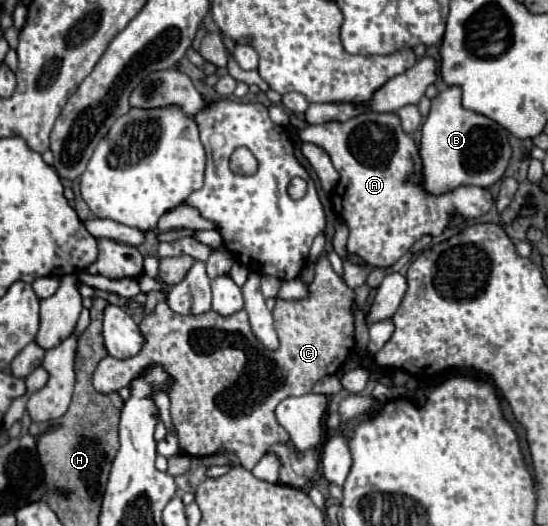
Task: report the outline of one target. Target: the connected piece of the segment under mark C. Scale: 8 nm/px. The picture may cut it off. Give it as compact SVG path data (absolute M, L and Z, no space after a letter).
M322 255L316 263L316 275L310 285L310 295L296 301L276 299L274 307L274 329L280 339L280 347L276 351L268 351L262 343L252 335L250 325L246 321L246 311L238 311L236 315L222 317L214 311L204 315L176 315L170 311L168 303L158 303L156 311L142 319L140 333L144 337L144 345L138 355L130 359L104 357L94 371L94 387L100 393L112 393L122 387L128 387L130 381L140 375L146 365L160 363L174 377L174 385L170 389L170 417L174 423L174 431L178 437L178 445L182 453L190 457L208 457L220 451L232 451L244 469L254 469L260 457L274 443L284 443L294 455L302 457L302 453L292 445L286 429L276 423L274 409L276 405L290 395L306 395L312 391L314 383L324 375L336 373L350 351L354 349L354 317L350 313L354 301L354 291L336 275L330 267L326 255Z

